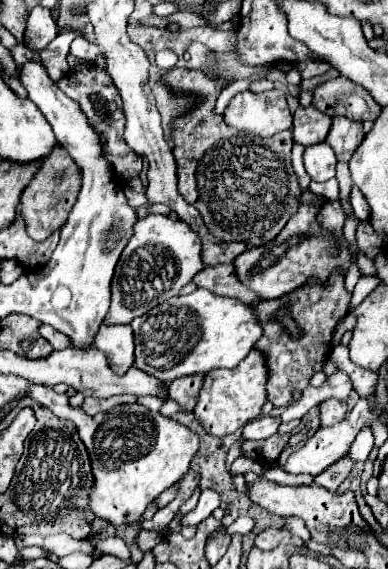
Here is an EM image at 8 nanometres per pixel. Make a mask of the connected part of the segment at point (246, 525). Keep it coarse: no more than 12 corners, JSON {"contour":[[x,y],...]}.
{"contour":[[240,516],[226,533],[232,535],[249,534],[253,531],[255,521],[249,516]]}

